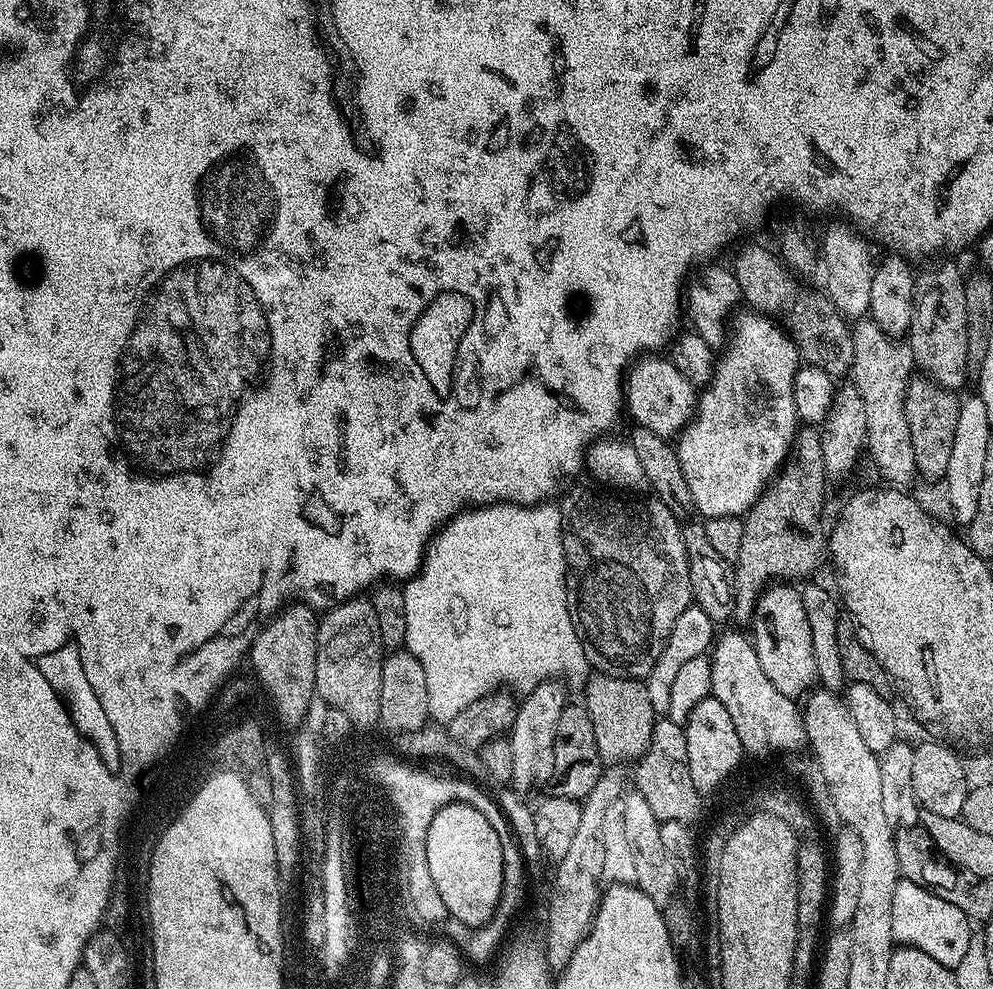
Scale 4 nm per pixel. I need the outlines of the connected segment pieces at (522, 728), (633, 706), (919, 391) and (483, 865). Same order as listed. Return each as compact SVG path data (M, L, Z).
M556 682L539 684L519 701L516 721L510 729L510 750L514 754L511 787L520 792L528 792L542 784L547 785L553 776L558 718L566 706L564 692L558 685Z
M596 674L583 685L582 691L584 709L590 714L590 722L594 722L594 740L598 742L601 765L622 766L620 764L631 765L639 761L650 746L658 719L654 706L650 706L650 694L646 694L644 683L621 676Z
M913 378L908 381L906 422L910 426L916 470L921 477L940 481L947 477L950 454L954 447L954 426L958 426L960 401L961 397L953 389L938 386L933 380Z
M450 803L437 812L432 824L427 825L423 838L430 875L434 878L434 886L438 886L438 894L442 894L449 917L464 922L466 926L482 927L495 914L503 888L502 842L493 827L474 806Z

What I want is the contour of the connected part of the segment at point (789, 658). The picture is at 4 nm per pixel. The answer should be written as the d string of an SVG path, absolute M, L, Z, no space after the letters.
M776 582L765 588L756 603L752 626L751 635L754 637L758 662L762 662L766 678L770 678L770 682L774 682L774 686L778 686L778 690L787 696L800 698L803 692L811 693L818 679L810 621L806 618L806 606L802 606L800 588L788 582Z

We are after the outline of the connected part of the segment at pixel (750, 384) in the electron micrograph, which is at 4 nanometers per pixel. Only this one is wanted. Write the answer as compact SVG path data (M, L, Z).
M744 310L737 320L735 317L730 339L723 349L725 352L719 353L716 373L699 393L692 423L678 437L675 445L678 462L682 466L686 486L690 486L693 509L701 512L701 517L743 517L776 479L796 443L802 421L794 404L794 378L797 368L801 367L802 357L795 339L776 323L773 317L753 310Z

